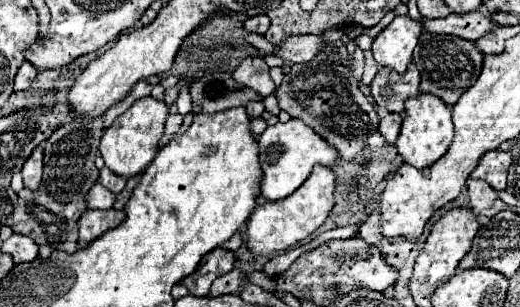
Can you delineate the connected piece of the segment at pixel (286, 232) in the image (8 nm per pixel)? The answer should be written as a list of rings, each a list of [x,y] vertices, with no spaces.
[[[315,165],[313,173],[307,177],[307,183],[299,187],[295,193],[291,193],[291,199],[283,199],[283,203],[263,203],[255,207],[247,221],[245,239],[253,255],[275,255],[285,249],[295,247],[299,241],[309,237],[315,229],[319,229],[325,219],[331,215],[335,207],[335,187],[337,187],[337,175],[331,167]]]

